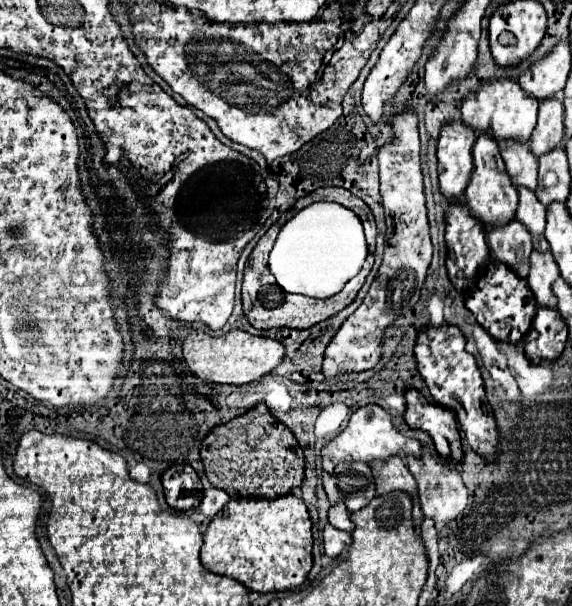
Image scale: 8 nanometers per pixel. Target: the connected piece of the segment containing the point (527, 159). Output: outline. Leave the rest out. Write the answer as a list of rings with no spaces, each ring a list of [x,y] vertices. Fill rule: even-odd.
[[[508,139],[508,143],[500,143],[500,155],[516,187],[524,185],[528,189],[536,189],[538,159],[532,155],[528,143],[518,143]]]

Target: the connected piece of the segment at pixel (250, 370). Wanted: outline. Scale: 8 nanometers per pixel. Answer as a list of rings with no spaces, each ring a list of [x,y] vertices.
[[[232,329],[220,337],[212,337],[204,331],[190,331],[182,343],[182,357],[192,375],[200,377],[206,383],[246,385],[268,375],[284,359],[284,345],[276,339],[254,337],[240,329]]]

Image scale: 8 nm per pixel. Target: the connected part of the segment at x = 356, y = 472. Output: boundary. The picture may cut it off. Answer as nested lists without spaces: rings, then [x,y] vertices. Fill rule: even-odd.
[[[338,463],[334,473],[322,473],[330,505],[342,501],[350,513],[366,507],[374,497],[374,479],[366,463]]]

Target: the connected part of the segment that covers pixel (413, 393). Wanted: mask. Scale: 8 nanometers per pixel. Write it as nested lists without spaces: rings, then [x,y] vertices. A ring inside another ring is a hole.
[[[406,389],[406,413],[404,421],[412,429],[426,431],[436,445],[436,451],[454,461],[462,459],[460,435],[456,427],[456,417],[450,409],[428,401],[416,389]]]

